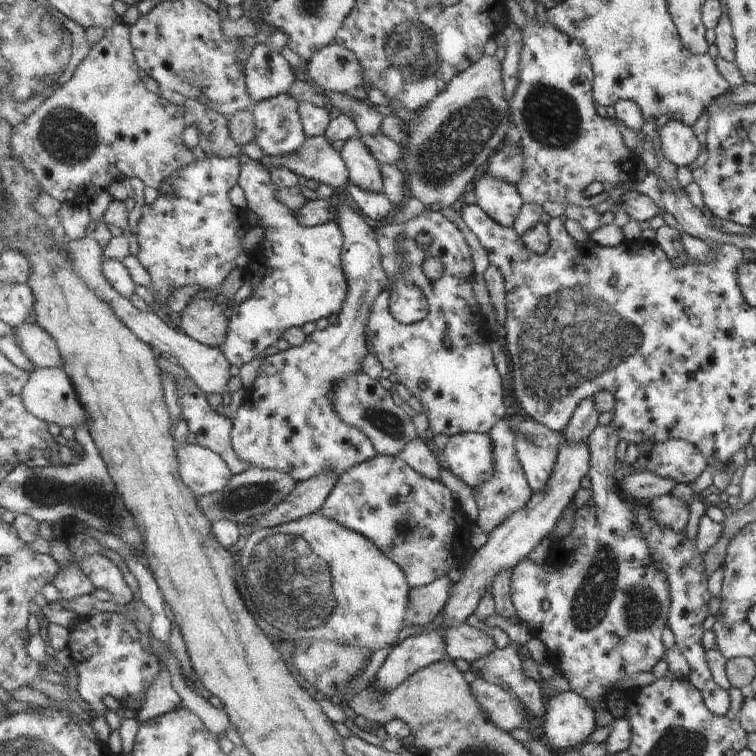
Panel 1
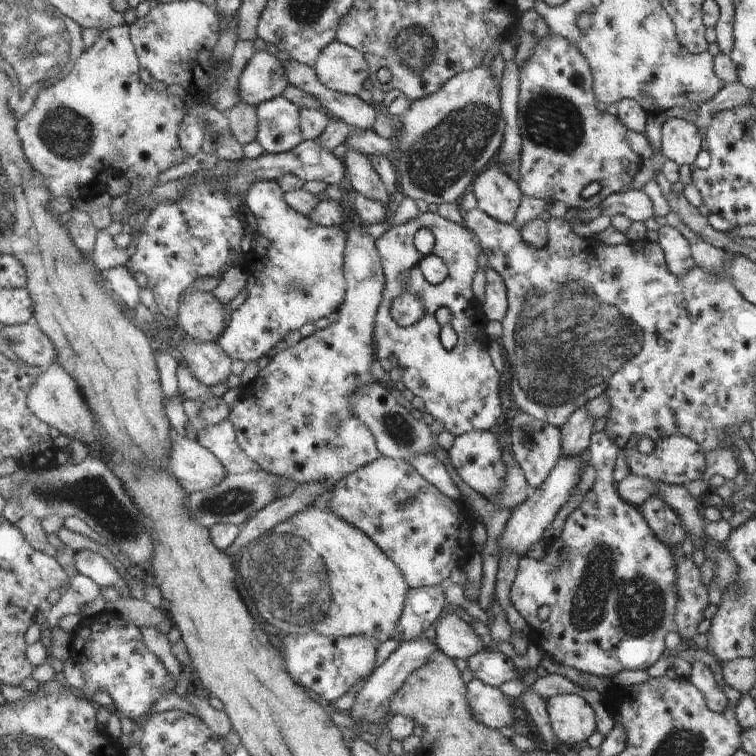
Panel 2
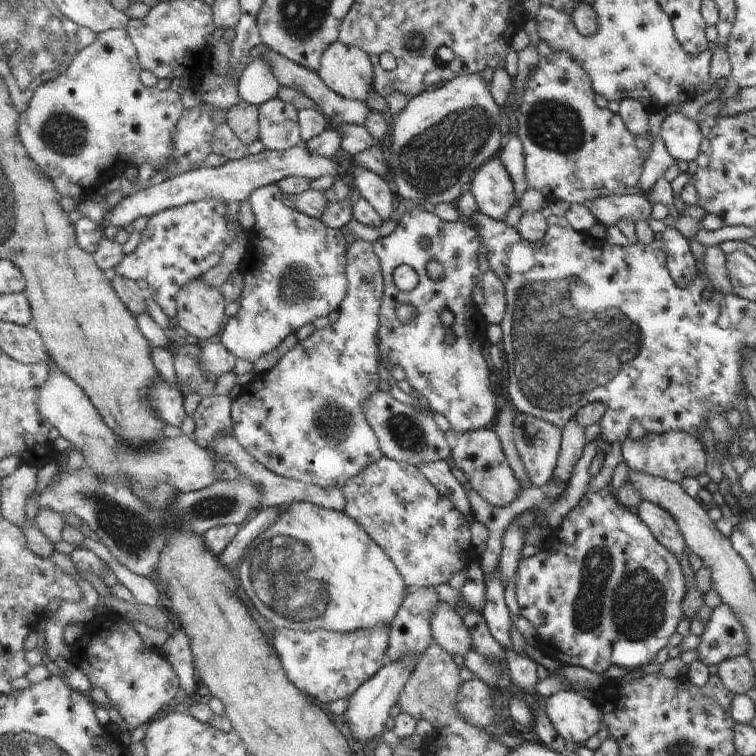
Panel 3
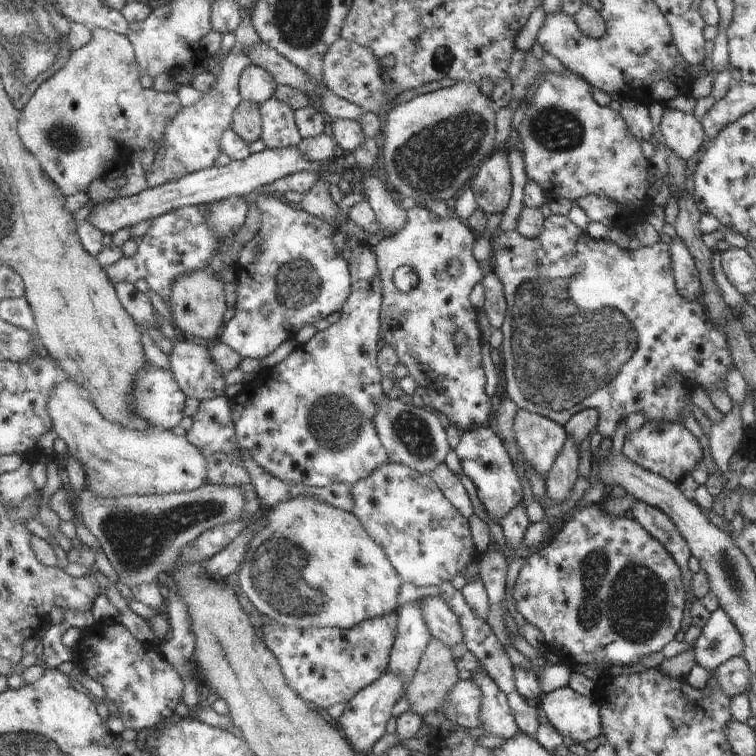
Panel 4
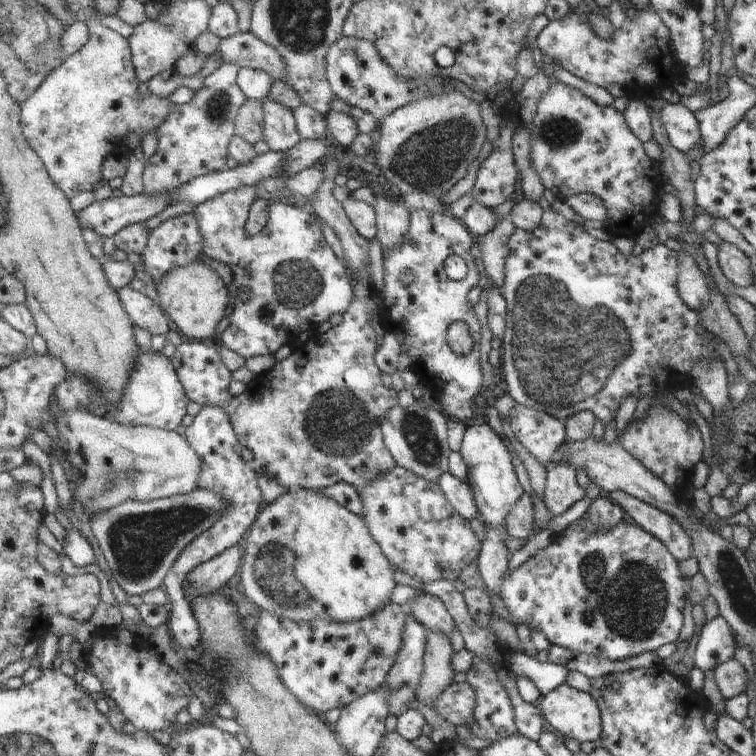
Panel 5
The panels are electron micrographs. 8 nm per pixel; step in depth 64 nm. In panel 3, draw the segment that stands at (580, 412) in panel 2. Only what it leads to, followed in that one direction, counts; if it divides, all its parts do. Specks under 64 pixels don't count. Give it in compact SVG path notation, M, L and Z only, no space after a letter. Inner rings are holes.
M572 419L562 428L560 449L555 468L553 468L551 479L548 482L551 482L553 478L557 478L559 482L568 483L569 476L573 474L573 468L575 468L575 464L577 464L586 445L583 431L583 428Z

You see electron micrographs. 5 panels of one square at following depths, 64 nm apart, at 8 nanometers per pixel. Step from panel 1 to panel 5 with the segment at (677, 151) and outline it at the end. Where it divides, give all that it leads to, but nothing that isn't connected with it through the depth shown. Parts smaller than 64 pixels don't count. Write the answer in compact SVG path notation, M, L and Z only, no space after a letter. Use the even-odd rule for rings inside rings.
M664 102L659 110L661 126L667 134L669 144L687 153L700 141L699 125L695 115L682 104Z

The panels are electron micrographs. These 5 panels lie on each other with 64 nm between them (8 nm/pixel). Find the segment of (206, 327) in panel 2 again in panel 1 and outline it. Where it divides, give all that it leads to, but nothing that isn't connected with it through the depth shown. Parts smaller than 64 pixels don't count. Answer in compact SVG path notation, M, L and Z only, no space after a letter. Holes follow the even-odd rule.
M211 294L191 298L181 312L181 331L207 346L221 347L229 330L227 307L214 302Z

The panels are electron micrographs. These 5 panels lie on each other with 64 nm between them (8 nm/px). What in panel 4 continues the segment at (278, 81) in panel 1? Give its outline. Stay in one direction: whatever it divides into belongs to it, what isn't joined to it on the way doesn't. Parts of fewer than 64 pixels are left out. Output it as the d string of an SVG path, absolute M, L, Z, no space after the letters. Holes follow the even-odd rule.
M249 65L241 74L240 90L245 101L262 105L275 96L277 86L276 78L260 66Z

